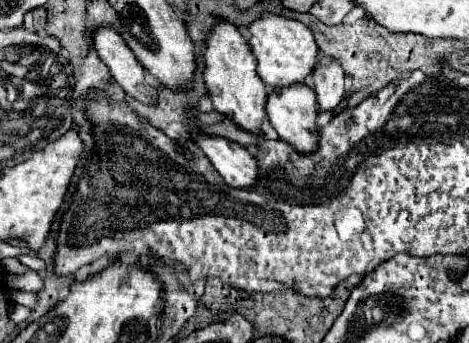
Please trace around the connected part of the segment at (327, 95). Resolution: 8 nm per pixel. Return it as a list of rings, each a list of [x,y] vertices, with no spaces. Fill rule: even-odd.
[[[331,60],[329,64],[319,62],[317,68],[311,72],[311,84],[317,94],[317,102],[321,110],[335,110],[335,106],[345,96],[345,72],[337,60]]]

